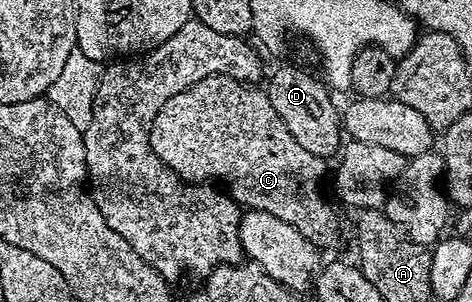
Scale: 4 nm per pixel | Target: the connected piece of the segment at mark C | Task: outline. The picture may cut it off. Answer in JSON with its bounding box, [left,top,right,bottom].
[149,75,337,249]

